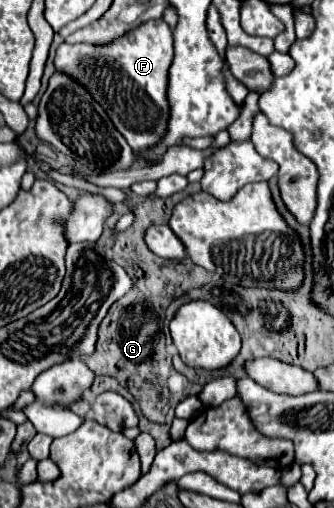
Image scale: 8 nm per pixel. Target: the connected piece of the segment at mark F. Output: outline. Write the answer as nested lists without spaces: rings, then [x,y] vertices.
[[[145,21],[121,39],[111,41],[111,45],[69,45],[61,43],[55,53],[55,69],[59,73],[71,75],[79,85],[83,85],[91,97],[99,101],[115,129],[127,139],[133,153],[153,147],[161,141],[167,119],[167,71],[173,61],[173,35],[171,27],[159,21]]]

